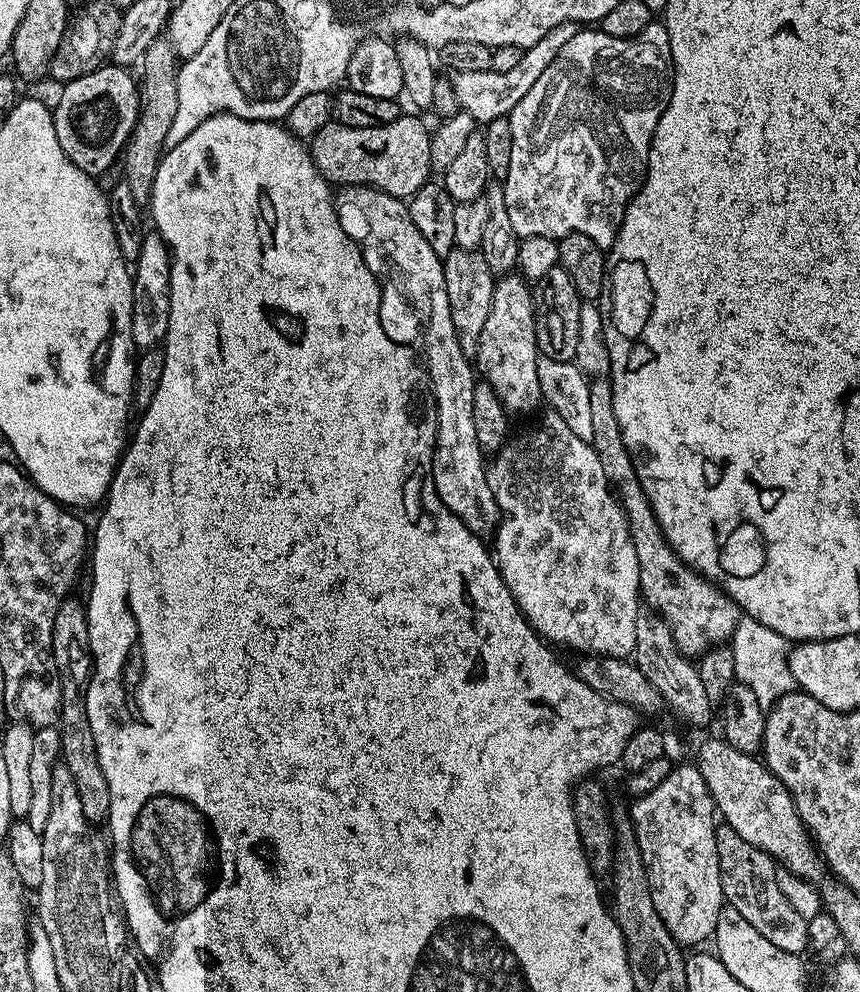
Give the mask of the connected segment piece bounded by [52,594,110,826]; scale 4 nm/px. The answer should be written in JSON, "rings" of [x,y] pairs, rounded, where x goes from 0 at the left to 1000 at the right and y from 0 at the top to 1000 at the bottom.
{"rings":[[[80,599],[67,611],[67,619],[63,623],[63,635],[60,636],[60,658],[70,684],[72,704],[70,705],[70,761],[72,768],[81,776],[86,789],[91,791],[91,805],[95,808],[95,817],[100,825],[109,832],[116,833],[124,828],[128,821],[128,792],[123,792],[123,780],[119,780],[119,772],[114,772],[114,760],[109,748],[109,736],[105,736],[105,720],[100,720],[100,696],[102,684],[107,682],[107,658],[102,656],[102,619],[100,609],[88,599]]]}

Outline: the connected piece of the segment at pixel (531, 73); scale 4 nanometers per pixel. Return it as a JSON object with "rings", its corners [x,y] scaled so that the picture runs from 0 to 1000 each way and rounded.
{"rings":[[[655,24],[640,30],[640,34],[635,34],[626,42],[621,42],[621,46],[608,49],[607,60],[602,67],[598,68],[598,71],[530,73],[524,78],[524,83],[536,110],[545,113],[558,127],[570,124],[571,121],[591,117],[598,111],[598,107],[602,107],[602,103],[607,103],[607,99],[612,99],[612,95],[616,95],[616,87],[621,87],[621,83],[626,83],[626,79],[630,79],[630,71],[635,71],[635,67],[640,67],[640,63],[644,63],[649,50],[653,50],[653,46],[658,46],[658,42],[663,42],[663,38],[667,38],[671,30],[669,24]]]}

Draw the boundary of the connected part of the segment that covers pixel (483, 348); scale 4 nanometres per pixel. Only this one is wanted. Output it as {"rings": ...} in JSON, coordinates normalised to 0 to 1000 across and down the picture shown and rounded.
{"rings":[[[586,276],[578,281],[570,321],[565,321],[565,327],[560,329],[560,341],[556,341],[556,353],[551,360],[557,378],[572,390],[592,417],[619,415],[630,407],[619,295],[615,283],[603,276]]]}

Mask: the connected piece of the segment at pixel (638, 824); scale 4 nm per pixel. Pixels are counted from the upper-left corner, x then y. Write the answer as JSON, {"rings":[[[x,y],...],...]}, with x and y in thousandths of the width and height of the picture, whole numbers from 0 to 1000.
{"rings":[[[787,769],[760,796],[734,811],[740,848],[758,894],[758,908],[779,942],[793,954],[827,949],[844,908],[835,873],[835,820],[808,769]]]}

